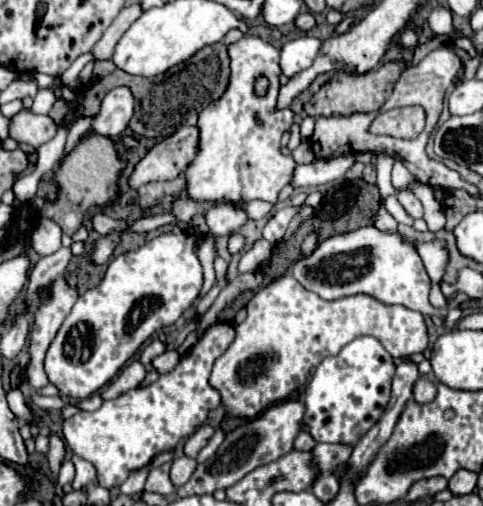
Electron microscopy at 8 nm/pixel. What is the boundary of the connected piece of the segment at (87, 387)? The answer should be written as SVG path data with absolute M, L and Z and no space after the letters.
M176 230L148 240L136 252L126 252L108 264L102 282L78 296L72 312L62 322L56 338L46 352L46 374L50 382L68 398L88 398L108 384L118 370L136 354L136 350L156 332L172 326L198 298L202 290L202 266L196 258L198 238L186 230Z

